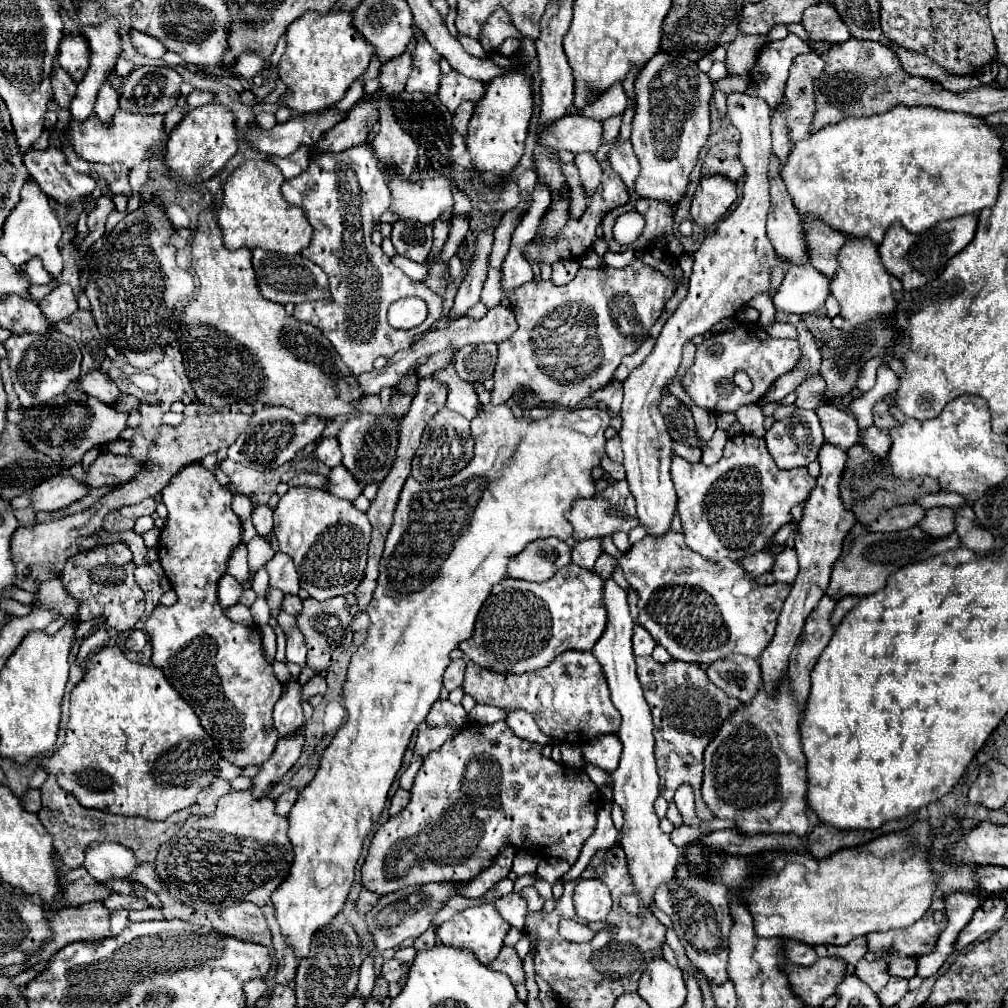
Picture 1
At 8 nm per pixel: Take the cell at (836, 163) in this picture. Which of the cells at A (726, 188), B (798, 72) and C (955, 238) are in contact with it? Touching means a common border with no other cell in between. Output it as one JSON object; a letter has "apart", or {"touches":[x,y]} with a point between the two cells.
{"A":"apart","B":{"touches":[802,139]},"C":{"touches":[927,229]}}

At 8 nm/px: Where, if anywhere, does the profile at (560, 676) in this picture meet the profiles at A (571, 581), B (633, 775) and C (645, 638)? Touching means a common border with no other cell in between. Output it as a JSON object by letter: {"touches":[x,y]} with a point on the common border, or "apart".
{"A":{"touches":[561,653]},"B":{"touches":[608,689]},"C":"apart"}

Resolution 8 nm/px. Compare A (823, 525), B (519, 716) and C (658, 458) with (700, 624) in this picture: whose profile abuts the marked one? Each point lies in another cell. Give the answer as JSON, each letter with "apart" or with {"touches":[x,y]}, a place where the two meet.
{"A":{"touches":[776,622]},"B":"apart","C":{"touches":[659,535]}}

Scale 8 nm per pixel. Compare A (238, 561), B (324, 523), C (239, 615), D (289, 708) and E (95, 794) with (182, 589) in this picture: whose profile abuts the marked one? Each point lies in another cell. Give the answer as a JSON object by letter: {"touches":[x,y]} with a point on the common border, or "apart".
{"A":{"touches":[230,556]},"B":"apart","C":{"touches":[236,621]},"D":{"touches":[272,714]},"E":{"touches":[191,706]}}

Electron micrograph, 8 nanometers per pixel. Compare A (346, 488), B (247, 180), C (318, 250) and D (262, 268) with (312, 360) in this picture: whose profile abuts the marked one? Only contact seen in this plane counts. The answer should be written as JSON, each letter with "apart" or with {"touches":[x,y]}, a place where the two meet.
{"A":"apart","B":{"touches":[222,236]},"C":{"touches":[330,343]},"D":{"touches":[258,286]}}

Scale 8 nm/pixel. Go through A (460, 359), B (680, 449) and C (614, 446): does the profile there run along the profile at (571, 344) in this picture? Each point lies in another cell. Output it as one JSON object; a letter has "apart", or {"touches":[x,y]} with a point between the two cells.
{"A":{"touches":[495,361]},"B":"apart","C":"apart"}

